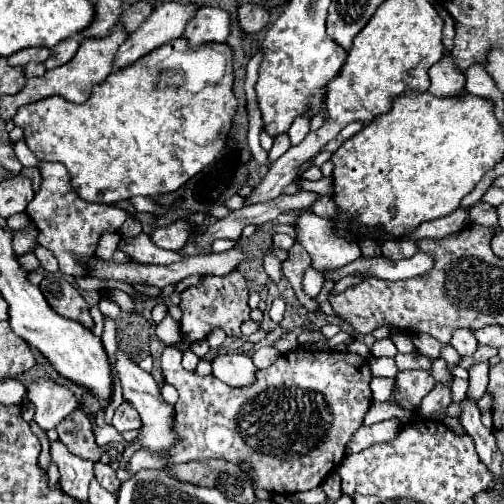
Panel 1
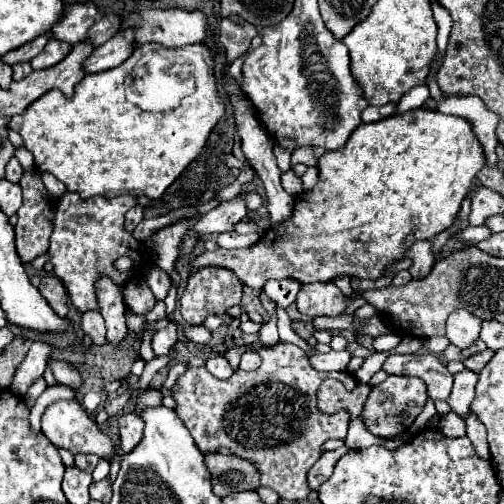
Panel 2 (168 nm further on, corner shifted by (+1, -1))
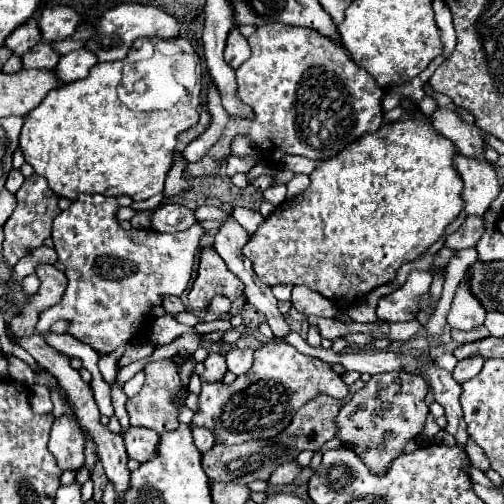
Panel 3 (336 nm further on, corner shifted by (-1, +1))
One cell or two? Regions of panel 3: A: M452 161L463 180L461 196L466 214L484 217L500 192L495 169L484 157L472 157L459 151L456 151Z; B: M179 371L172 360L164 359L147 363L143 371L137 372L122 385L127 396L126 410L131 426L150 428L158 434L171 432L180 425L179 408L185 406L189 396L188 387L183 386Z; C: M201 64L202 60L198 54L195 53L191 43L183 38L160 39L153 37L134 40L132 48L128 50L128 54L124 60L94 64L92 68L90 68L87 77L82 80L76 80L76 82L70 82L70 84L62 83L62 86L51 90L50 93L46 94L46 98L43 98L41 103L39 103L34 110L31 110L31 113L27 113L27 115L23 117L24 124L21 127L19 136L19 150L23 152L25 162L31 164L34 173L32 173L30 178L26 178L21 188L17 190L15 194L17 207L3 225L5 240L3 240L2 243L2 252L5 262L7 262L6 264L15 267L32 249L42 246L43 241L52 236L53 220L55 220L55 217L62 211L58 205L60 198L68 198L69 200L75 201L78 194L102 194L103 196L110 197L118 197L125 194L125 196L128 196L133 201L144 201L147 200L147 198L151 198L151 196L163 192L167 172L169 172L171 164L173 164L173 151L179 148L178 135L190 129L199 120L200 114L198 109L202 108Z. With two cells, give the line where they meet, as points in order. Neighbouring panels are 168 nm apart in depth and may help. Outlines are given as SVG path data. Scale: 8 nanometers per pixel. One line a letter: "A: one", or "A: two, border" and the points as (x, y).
A: one
B: two, border (143, 371), (144, 379), (140, 389), (127, 399)
C: two, border (34, 173), (40, 175), (50, 189), (60, 197)

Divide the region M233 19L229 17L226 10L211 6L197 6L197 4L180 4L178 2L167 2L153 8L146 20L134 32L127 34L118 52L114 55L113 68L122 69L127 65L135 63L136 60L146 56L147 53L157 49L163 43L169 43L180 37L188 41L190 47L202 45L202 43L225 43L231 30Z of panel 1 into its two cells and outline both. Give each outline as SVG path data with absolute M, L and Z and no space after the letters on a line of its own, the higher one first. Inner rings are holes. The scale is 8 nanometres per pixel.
M167 2L153 8L146 20L134 32L127 34L118 52L114 55L113 68L122 69L146 56L163 43L182 36L187 20L198 9L197 4Z
M198 6L183 28L182 38L190 47L202 43L225 43L231 30L233 19L226 10L211 6Z

